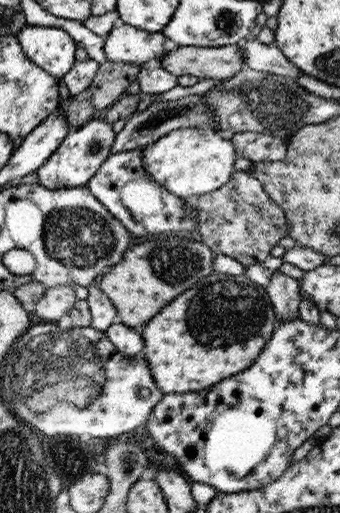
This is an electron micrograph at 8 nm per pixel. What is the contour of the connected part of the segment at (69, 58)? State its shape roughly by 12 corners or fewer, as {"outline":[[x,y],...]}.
{"outline":[[26,24],[21,48],[52,77],[74,65],[76,41],[57,27]]}

